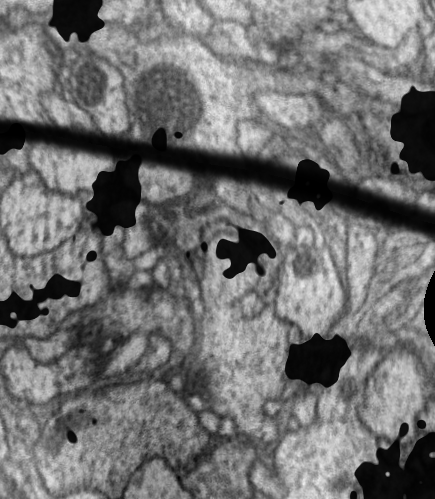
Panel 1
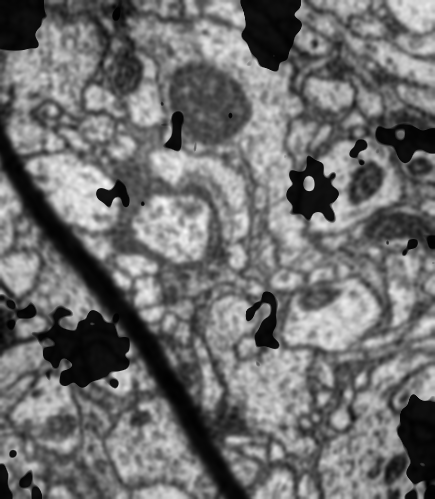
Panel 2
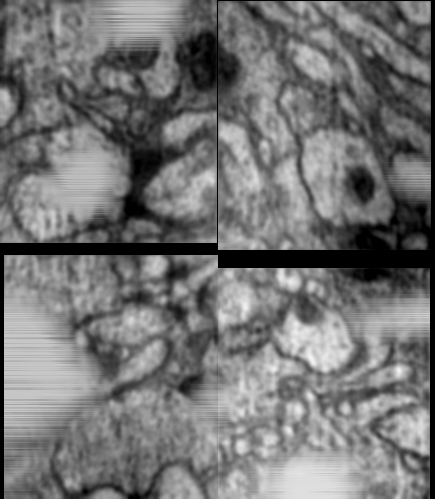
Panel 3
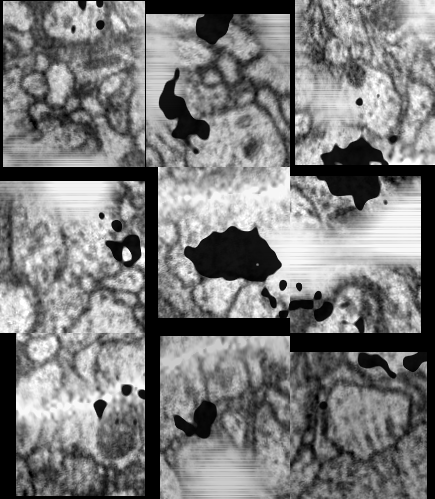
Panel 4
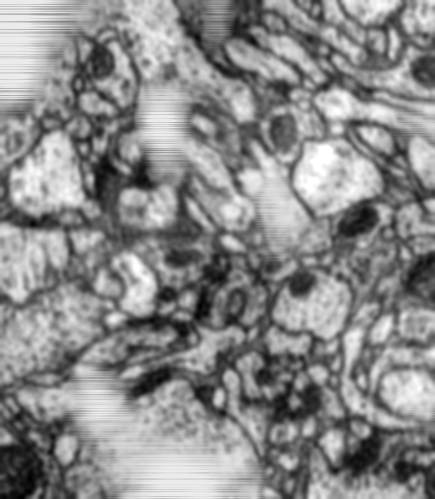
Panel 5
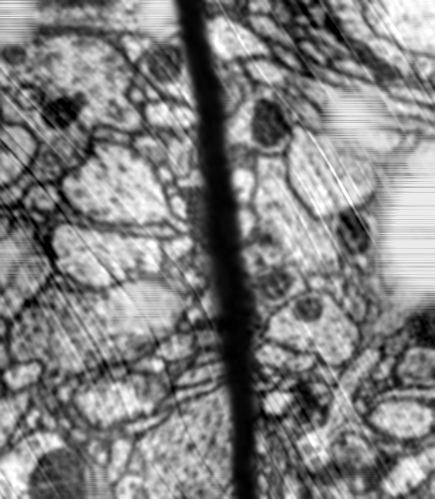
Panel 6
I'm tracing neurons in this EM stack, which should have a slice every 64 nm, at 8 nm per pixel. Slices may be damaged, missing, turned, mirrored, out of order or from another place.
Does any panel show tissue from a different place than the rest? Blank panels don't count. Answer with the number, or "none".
none

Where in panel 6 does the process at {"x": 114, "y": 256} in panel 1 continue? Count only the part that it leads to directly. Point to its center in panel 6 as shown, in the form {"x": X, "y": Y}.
{"x": 195, "y": 279}

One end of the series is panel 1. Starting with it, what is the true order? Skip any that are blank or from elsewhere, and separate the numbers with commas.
1, 2, 3, 4, 5, 6

